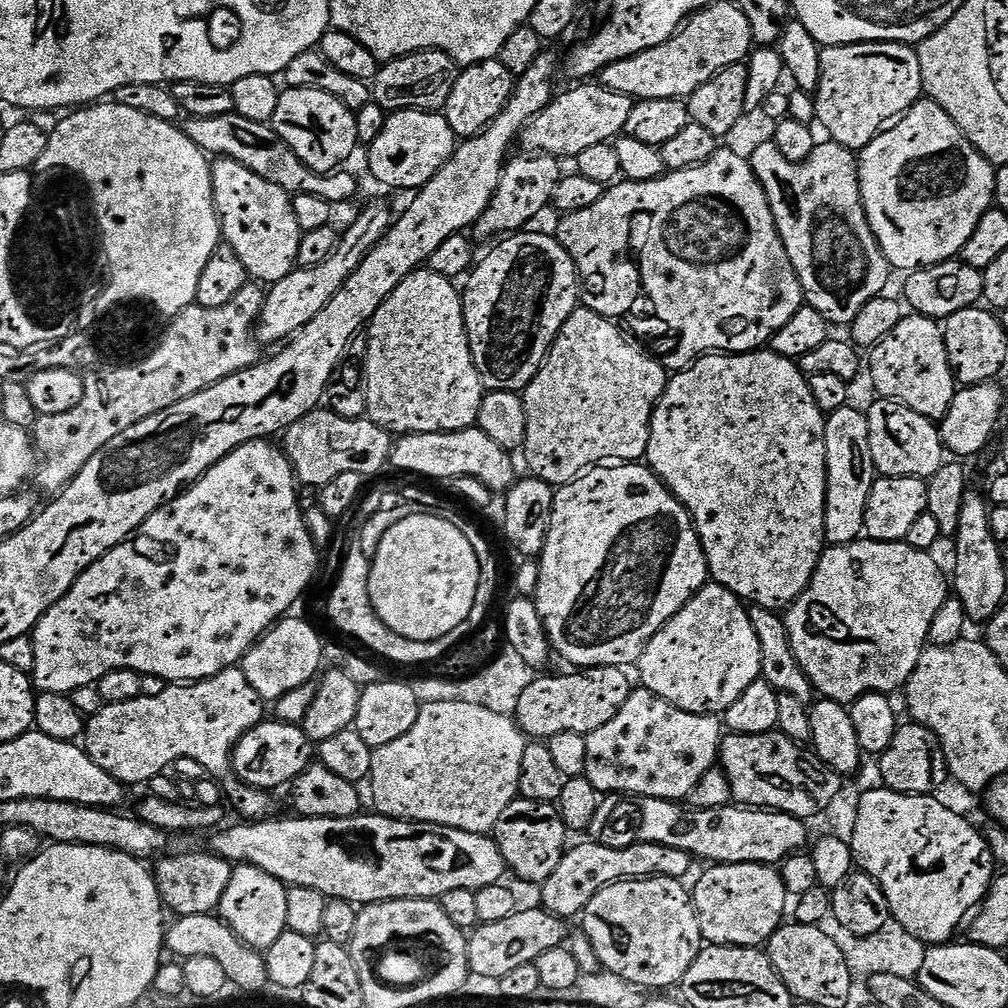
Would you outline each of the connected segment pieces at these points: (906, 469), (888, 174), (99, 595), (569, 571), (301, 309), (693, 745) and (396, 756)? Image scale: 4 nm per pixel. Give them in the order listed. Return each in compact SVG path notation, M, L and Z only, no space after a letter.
M887 398L877 399L872 409L867 409L868 425L872 430L872 453L876 463L877 473L881 477L890 476L919 476L931 478L938 474L938 470L946 463L946 449L944 440L940 437L940 429L927 416L918 414L913 408L907 408L898 400Z
M922 98L912 107L905 116L901 116L889 126L885 132L881 132L878 138L874 138L859 153L858 163L860 166L860 192L864 195L864 209L868 215L868 220L872 224L872 229L876 235L876 240L880 243L880 249L884 252L885 258L893 269L901 268L904 274L918 272L922 268L928 268L931 264L941 264L944 260L959 257L963 253L966 242L976 230L982 218L993 207L996 198L996 173L997 169L992 165L982 153L968 140L967 134L958 127L954 118L942 110L936 101L931 98Z
M271 439L251 440L238 446L226 458L222 458L195 484L180 493L171 504L162 505L157 512L150 514L142 527L128 537L124 543L112 548L98 562L94 562L70 586L70 590L46 614L34 629L36 645L36 666L34 684L41 693L62 692L71 694L82 686L99 685L100 680L112 671L126 668L144 676L157 676L167 682L195 682L208 680L227 668L235 668L243 661L253 644L273 625L280 623L293 611L292 608L304 596L304 591L312 584L316 571L320 568L318 541L312 535L305 520L305 509L300 509L298 475L287 452L279 443Z
M620 462L615 466L597 466L563 489L562 503L559 505L558 515L555 517L552 531L542 553L542 575L540 585L534 592L534 601L548 629L548 635L556 638L559 632L568 632L573 646L580 648L580 652L572 652L568 656L572 666L580 670L619 668L629 666L628 664L635 665L644 649L648 647L648 643L692 601L692 597L709 583L709 580L708 559L704 553L704 545L700 543L700 533L696 530L692 513L685 508L671 488L652 471L651 467L640 462Z
M372 204L352 225L345 231L340 239L340 245L336 252L318 266L306 268L297 267L286 278L282 278L278 283L271 285L267 289L264 306L260 312L258 321L258 336L265 345L276 344L287 341L289 338L302 331L310 322L310 318L315 318L342 290L346 278L358 270L358 266L366 258L369 250L376 247L378 241L386 235L388 229L394 223L394 215L384 204Z
M640 686L606 726L588 733L586 778L601 794L617 792L620 798L645 796L680 802L691 797L705 774L717 767L725 735L719 715L687 712Z
M470 702L425 703L410 734L402 734L398 742L375 749L376 765L370 777L372 796L376 799L375 811L391 820L491 833L503 821L508 807L520 792L525 747L526 737L513 717L494 714L494 710L482 706L470 706Z

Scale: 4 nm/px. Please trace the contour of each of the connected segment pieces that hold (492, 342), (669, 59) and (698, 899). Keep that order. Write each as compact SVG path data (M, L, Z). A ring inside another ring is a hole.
M521 230L515 234L505 235L503 239L501 239L499 243L497 243L497 244L500 244L500 243L501 244L498 245L497 248L494 249L493 252L490 253L489 256L485 258L485 260L483 257L483 259L481 259L479 263L477 263L475 267L473 267L470 275L467 277L467 280L466 280L466 283L468 283L468 289L465 287L462 292L462 299L464 302L464 317L466 318L466 322L468 323L469 329L471 329L471 331L474 333L475 339L478 341L478 344L479 344L478 339L480 339L480 344L482 347L484 347L485 354L488 355L488 368L490 371L492 371L493 378L496 379L498 383L500 383L497 385L499 385L499 387L503 389L503 391L505 392L523 393L524 389L528 387L528 383L530 383L530 381L534 379L535 376L537 376L537 374L541 372L541 370L544 369L544 363L548 361L548 353L552 351L552 344L558 338L558 334L562 330L562 326L566 322L566 318L570 318L570 314L578 307L578 305L581 303L581 300L582 300L582 277L580 273L577 272L576 270L576 263L572 261L571 254L568 251L566 251L564 247L562 247L559 239L557 239L555 235L547 236L547 234L544 232L532 232L532 231L533 230Z
M714 2L709 8L689 16L680 31L662 42L662 46L654 46L622 62L614 62L600 73L598 80L605 88L636 100L679 100L693 96L722 69L747 61L753 48L752 26L739 3Z
M716 864L709 868L712 869L697 882L696 888L694 887L694 903L701 917L706 921L702 923L702 934L705 941L712 946L731 946L733 948L760 948L767 945L769 938L779 930L781 924L785 923L784 911L788 908L788 900L790 901L788 887L784 884L784 879L781 878L779 871L767 864Z

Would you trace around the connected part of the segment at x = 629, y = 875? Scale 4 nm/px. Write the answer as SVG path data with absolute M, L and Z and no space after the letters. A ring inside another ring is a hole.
M599 842L593 844L580 844L569 847L564 853L564 858L557 871L544 881L541 890L543 907L554 913L556 916L571 918L579 917L584 907L591 902L594 894L598 894L606 886L616 884L620 880L646 880L649 876L670 876L673 878L684 878L684 875L692 868L693 857L687 852L676 850L674 846L662 846L661 844L635 844L625 848L611 848Z

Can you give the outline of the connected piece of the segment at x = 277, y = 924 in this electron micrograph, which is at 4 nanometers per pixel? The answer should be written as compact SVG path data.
M241 864L232 873L230 886L222 898L219 915L248 944L257 950L271 948L288 927L288 893L286 884L254 864Z

